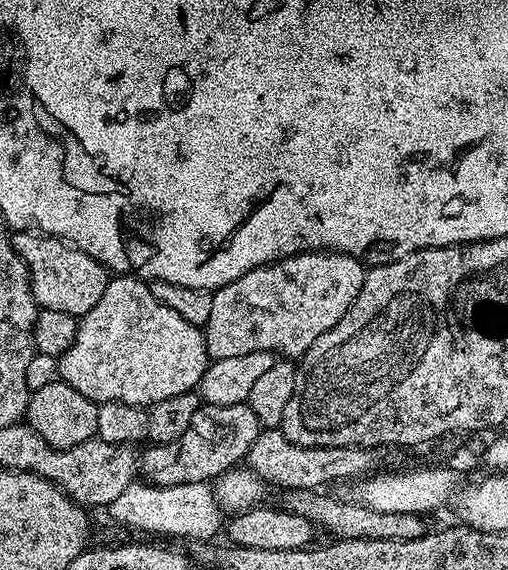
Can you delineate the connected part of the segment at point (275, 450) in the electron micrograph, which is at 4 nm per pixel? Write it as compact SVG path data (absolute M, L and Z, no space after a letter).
M263 428L262 432L258 434L258 438L256 439L256 443L252 443L252 447L248 451L248 455L245 459L245 464L251 469L251 471L258 476L263 483L269 483L271 486L280 485L283 490L289 491L291 489L314 489L314 490L321 490L323 487L322 485L330 485L333 481L344 481L348 477L354 477L357 473L366 473L369 474L371 471L369 469L374 469L378 465L378 453L379 450L377 448L366 449L363 445L349 445L348 447L300 447L296 443L292 443L288 438L286 438L282 434L281 428Z

